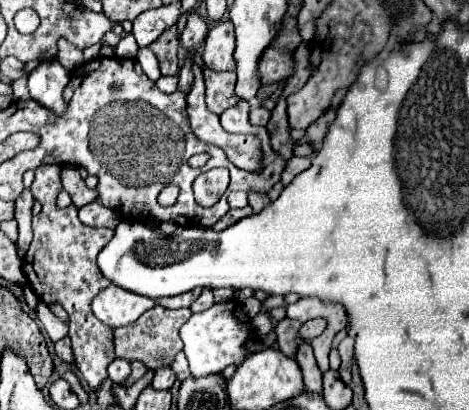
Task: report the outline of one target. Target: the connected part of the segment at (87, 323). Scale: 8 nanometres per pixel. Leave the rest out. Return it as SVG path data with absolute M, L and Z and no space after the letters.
M39 166L31 184L33 198L41 202L41 212L33 216L33 242L23 258L23 270L35 292L41 292L43 302L61 302L69 314L69 338L73 346L75 366L89 388L97 388L107 378L107 366L115 360L113 354L113 328L99 322L91 312L91 300L109 286L99 274L97 254L113 238L109 228L91 228L79 222L77 208L57 208L55 198L61 190L61 166Z

